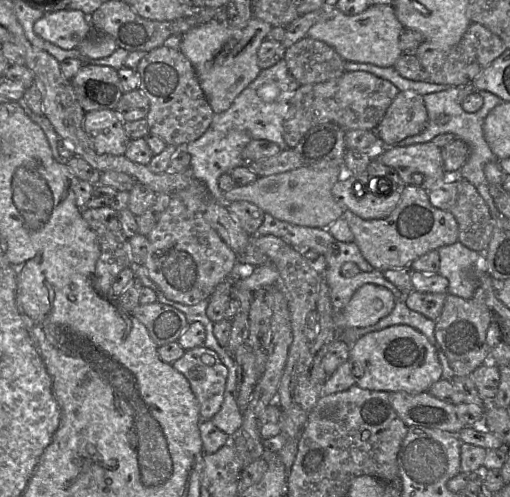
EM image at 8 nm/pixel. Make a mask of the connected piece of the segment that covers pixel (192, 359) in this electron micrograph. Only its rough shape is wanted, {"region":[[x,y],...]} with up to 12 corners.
{"region":[[204,345],[171,364],[190,384],[201,419],[224,399],[228,370]]}

